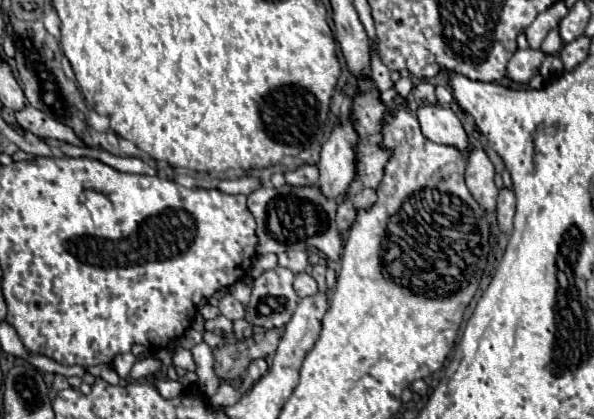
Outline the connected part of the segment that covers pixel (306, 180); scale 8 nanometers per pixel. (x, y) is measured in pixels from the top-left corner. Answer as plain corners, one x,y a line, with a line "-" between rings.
303,164
293,172
285,172
285,180
293,186
313,186
319,180
319,168
317,164

